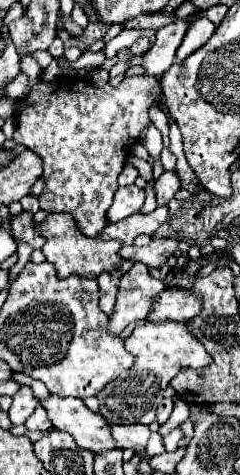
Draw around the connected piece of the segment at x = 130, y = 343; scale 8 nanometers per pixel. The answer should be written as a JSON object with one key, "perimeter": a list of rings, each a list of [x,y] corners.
{"perimeter":[[[143,322],[125,340],[125,348],[135,356],[135,364],[125,378],[117,378],[111,386],[97,394],[101,416],[117,424],[151,424],[157,420],[157,404],[171,378],[183,368],[205,368],[213,362],[205,346],[189,330],[187,322]]]}

